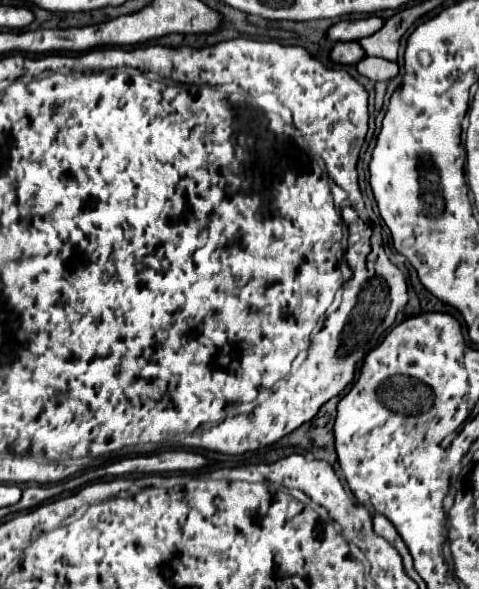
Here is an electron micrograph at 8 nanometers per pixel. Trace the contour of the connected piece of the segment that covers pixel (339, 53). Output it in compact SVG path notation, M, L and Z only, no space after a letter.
M337 42L333 44L329 58L331 62L345 66L345 64L357 64L361 58L365 58L365 52L357 42Z

